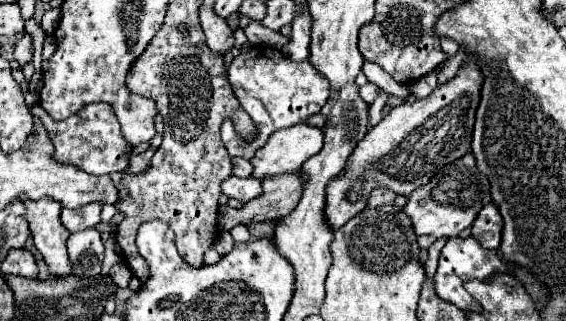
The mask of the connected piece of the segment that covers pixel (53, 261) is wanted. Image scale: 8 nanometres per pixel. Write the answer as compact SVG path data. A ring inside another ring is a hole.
M24 195L20 197L20 201L26 207L26 221L30 225L34 245L44 255L52 277L70 275L70 261L66 251L66 239L70 233L60 223L62 207L58 205L58 201L50 197L32 201Z

